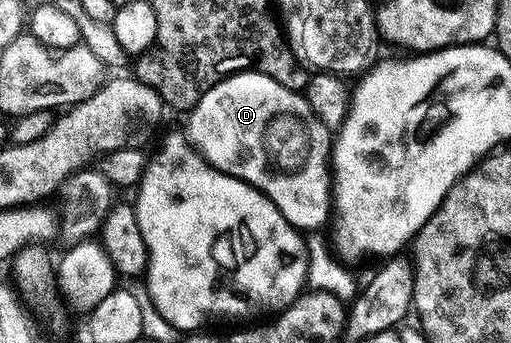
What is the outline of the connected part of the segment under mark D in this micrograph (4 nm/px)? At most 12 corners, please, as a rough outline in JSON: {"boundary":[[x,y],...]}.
{"boundary":[[264,72],[189,116],[214,168],[295,228],[333,212],[333,132]]}

